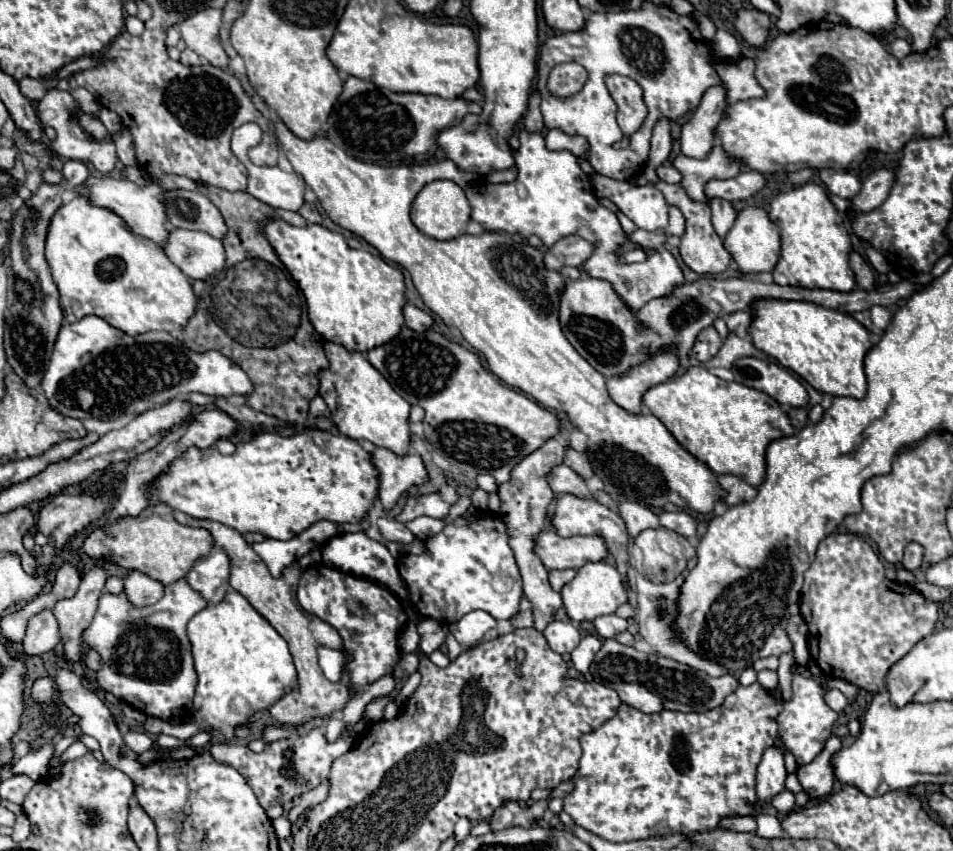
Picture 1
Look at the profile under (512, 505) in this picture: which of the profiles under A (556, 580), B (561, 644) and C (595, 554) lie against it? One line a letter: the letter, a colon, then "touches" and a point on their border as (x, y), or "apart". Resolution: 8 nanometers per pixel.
A: touches (551, 585)
B: touches (547, 624)
C: touches (537, 553)

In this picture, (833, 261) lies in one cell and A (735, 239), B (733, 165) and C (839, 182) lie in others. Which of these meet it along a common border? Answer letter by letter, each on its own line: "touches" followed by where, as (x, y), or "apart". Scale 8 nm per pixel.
A: touches (779, 237)
B: apart
C: touches (824, 187)

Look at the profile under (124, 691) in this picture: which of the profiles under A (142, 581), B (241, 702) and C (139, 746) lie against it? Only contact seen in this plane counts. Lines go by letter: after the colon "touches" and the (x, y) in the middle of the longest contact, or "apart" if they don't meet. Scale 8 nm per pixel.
A: touches (142, 607)
B: touches (192, 657)
C: apart

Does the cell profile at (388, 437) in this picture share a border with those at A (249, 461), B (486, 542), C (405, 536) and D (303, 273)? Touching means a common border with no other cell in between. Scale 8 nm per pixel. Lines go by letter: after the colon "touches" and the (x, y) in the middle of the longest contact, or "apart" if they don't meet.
A: touches (349, 437)
B: apart
C: apart
D: touches (345, 347)

